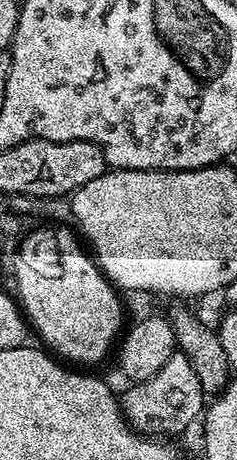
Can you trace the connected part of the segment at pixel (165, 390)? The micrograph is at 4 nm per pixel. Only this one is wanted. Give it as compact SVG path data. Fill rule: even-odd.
M177 350L149 380L123 393L120 402L125 419L137 432L165 438L167 434L185 431L196 419L198 421L204 413L207 400L189 357Z

